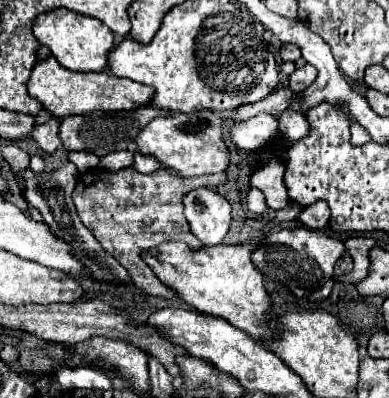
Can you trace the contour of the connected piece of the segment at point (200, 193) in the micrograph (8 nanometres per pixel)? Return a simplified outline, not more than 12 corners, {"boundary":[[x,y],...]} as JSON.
{"boundary":[[200,187],[182,203],[202,245],[218,245],[230,227],[230,203]]}

